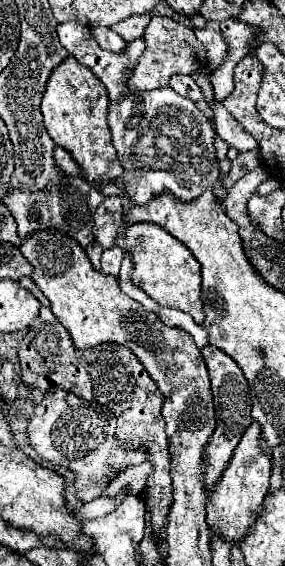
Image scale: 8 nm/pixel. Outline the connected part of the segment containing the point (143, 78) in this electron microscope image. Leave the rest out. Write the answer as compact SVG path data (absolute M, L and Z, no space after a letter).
M154 16L150 20L150 24L144 28L142 38L146 42L146 50L140 56L132 78L128 80L128 88L132 92L146 92L146 90L152 90L152 88L168 86L168 82L174 74L194 74L194 72L198 72L200 68L204 68L208 64L206 48L194 36L194 30L186 28L184 24L180 24L172 18Z

